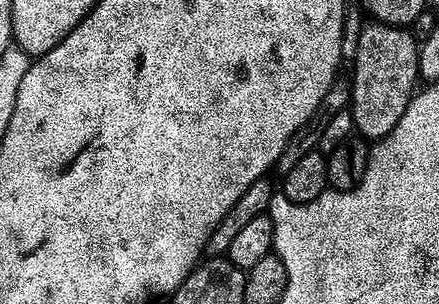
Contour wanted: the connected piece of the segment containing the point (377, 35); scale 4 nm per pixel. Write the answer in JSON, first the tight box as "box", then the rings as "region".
{"box":[349,21,419,141],"region":[[[371,21],[368,24],[355,39],[355,68],[349,78],[349,114],[354,130],[360,131],[364,140],[378,141],[397,125],[416,90],[419,47],[410,30],[390,27],[388,23]]]}

